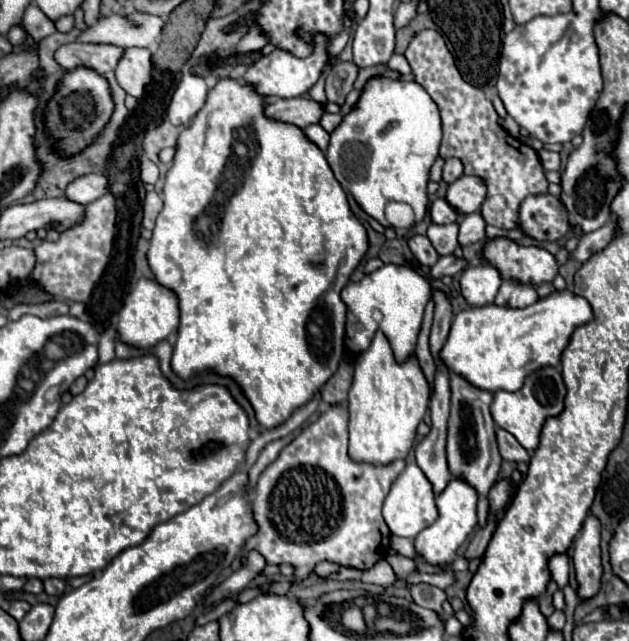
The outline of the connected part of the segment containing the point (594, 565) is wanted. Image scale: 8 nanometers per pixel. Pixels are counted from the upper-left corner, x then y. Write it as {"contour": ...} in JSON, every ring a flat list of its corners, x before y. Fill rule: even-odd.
{"contour":[[591,513,587,515,587,519,583,521,581,531,577,533,575,541,573,541,573,565,575,565,575,573,577,573,577,581,579,581,579,595,583,599,593,597,599,591,601,585,601,549,599,549,599,521,595,521,595,517,591,517]]}

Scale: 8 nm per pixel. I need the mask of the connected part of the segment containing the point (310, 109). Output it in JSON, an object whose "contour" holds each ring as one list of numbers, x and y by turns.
{"contour":[[295,97,295,99,273,99,265,105,263,113,269,119,291,123,291,125,303,129,307,125,319,123,325,109,319,103,315,103,313,99]]}

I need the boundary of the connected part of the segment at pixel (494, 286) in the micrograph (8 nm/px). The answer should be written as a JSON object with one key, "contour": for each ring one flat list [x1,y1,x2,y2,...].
{"contour":[[477,265,477,267,467,267,459,279,461,285,461,295,471,307,483,307,491,305,499,285,501,285,501,275,495,267,491,265]]}

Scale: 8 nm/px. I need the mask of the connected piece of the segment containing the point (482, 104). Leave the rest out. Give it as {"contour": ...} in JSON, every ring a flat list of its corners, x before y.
{"contour":[[433,29,417,33,407,47,407,61,413,69,415,83,419,83,431,95,439,109,443,127,439,157,455,157,463,161,465,175,483,179,483,183,487,185,487,197,479,211,487,225,495,225,499,229,517,229,519,205,523,203,523,199,529,195,547,193,549,181,545,179,545,169,539,161,537,151,511,137,503,127,499,129,493,103,485,97,483,89,469,85,461,77,455,59,439,33,433,33]]}

